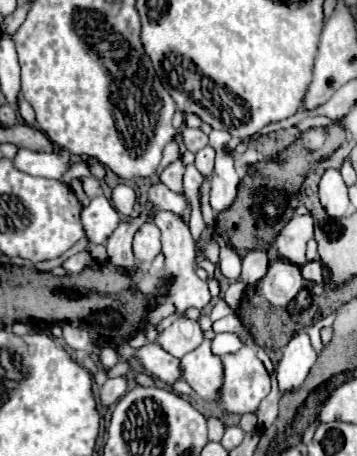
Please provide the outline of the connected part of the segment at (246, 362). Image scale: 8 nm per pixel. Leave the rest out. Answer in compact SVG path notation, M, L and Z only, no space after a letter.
M242 346L238 352L222 356L222 362L224 362L224 398L222 398L222 406L228 412L234 412L234 414L256 412L260 402L270 392L270 374L268 374L264 362L256 356L256 352L252 352L250 346Z

